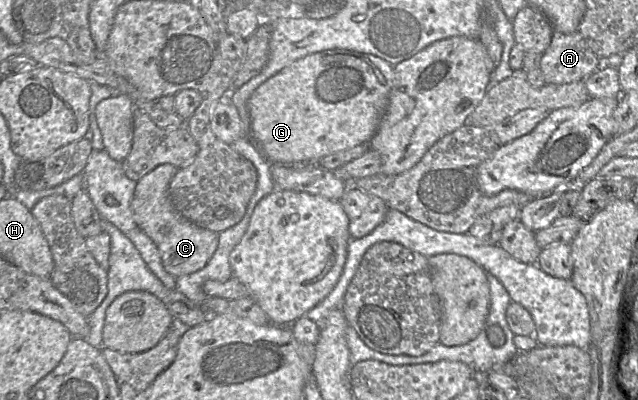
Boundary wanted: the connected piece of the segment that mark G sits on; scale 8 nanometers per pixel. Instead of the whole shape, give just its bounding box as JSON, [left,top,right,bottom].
[249,49,394,164]

